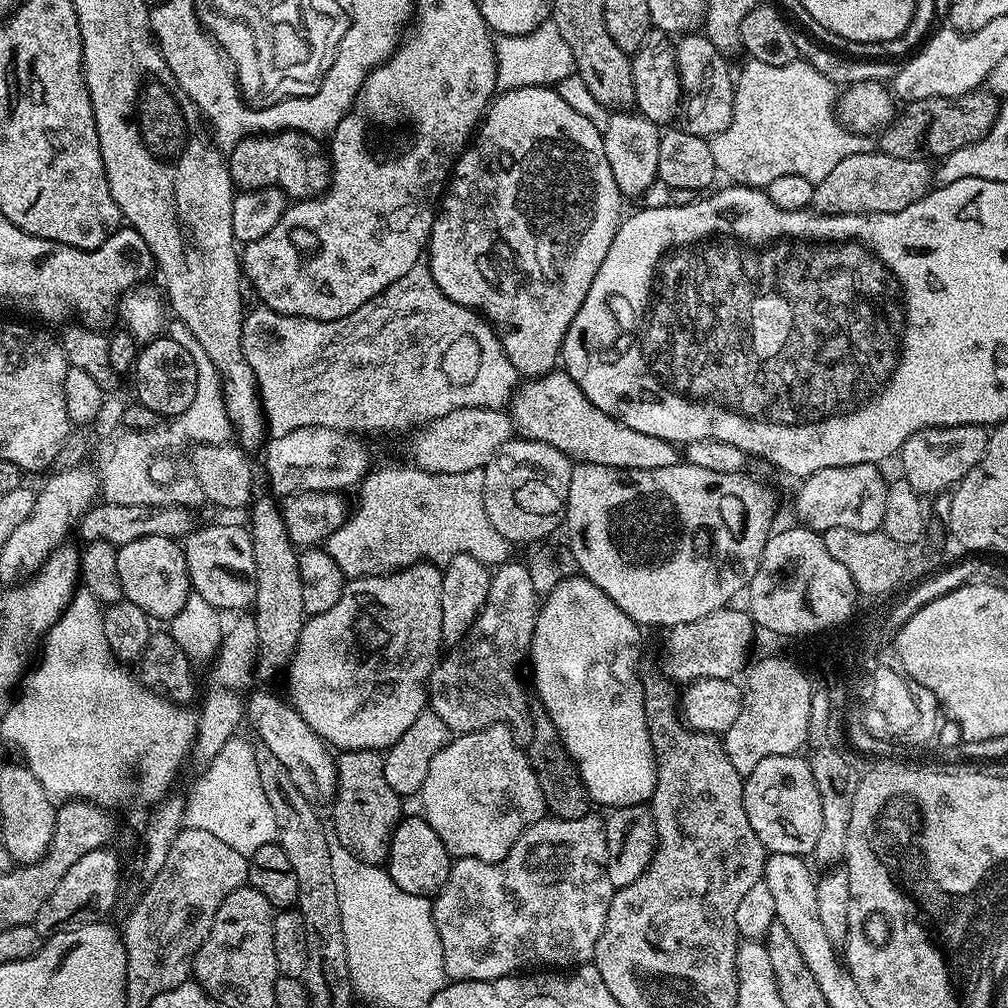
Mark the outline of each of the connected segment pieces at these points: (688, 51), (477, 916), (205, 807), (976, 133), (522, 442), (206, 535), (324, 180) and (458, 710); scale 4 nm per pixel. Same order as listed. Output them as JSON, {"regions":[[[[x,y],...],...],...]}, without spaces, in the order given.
{"regions":[[[[684,34],[675,41],[676,65],[680,75],[680,91],[682,93],[683,131],[711,138],[722,134],[726,126],[734,118],[734,72],[728,69],[725,53],[710,42],[703,34]]],[[[589,814],[573,820],[557,820],[545,818],[530,826],[514,842],[510,854],[493,864],[483,864],[481,860],[466,858],[457,859],[453,863],[448,880],[432,900],[432,917],[438,930],[438,938],[442,942],[442,958],[444,968],[453,981],[458,980],[497,980],[503,976],[523,973],[525,970],[568,970],[573,966],[584,966],[595,957],[596,943],[608,921],[608,911],[614,889],[608,873],[608,851],[606,850],[606,834],[604,820]]],[[[240,739],[228,740],[215,758],[207,761],[208,769],[197,778],[184,800],[184,824],[197,833],[220,838],[238,854],[249,857],[264,843],[276,840],[276,827],[270,802],[266,802],[266,794],[262,794],[262,784],[258,782],[253,745]]],[[[987,90],[967,92],[954,97],[939,96],[914,100],[905,103],[902,110],[897,111],[892,117],[892,121],[879,129],[878,148],[879,151],[890,154],[894,158],[918,160],[921,159],[922,154],[943,158],[954,154],[954,150],[962,150],[978,142],[978,138],[982,138],[991,130],[997,111],[997,97]]],[[[513,438],[507,440],[490,458],[490,462],[482,469],[484,474],[484,509],[486,518],[490,518],[490,526],[502,534],[513,545],[535,545],[544,542],[553,534],[556,527],[563,525],[566,520],[568,507],[568,491],[570,490],[570,478],[572,477],[573,461],[569,460],[562,450],[550,446],[546,442]]],[[[208,524],[205,528],[193,527],[192,531],[183,537],[182,547],[193,593],[201,595],[217,610],[226,610],[232,612],[231,614],[251,609],[255,605],[254,546],[252,533],[245,525],[244,528],[240,524]]],[[[274,132],[245,136],[227,153],[228,173],[237,189],[280,188],[288,198],[306,200],[328,191],[332,161],[319,139],[305,132]]],[[[505,562],[492,572],[484,609],[464,639],[437,659],[428,679],[428,704],[430,711],[446,722],[449,733],[477,732],[492,724],[504,724],[517,744],[526,746],[532,740],[534,726],[530,692],[520,681],[520,660],[522,664],[532,641],[538,595],[527,563],[512,563]]]]}

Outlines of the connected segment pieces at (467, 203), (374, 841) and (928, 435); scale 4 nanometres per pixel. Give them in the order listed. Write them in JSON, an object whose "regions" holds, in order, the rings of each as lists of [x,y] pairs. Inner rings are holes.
{"regions":[[[[526,86],[501,91],[489,104],[474,139],[461,152],[446,185],[446,191],[439,201],[439,211],[436,212],[436,221],[432,223],[432,236],[426,249],[428,273],[434,278],[438,290],[446,294],[446,298],[480,313],[491,324],[514,366],[517,377],[545,376],[547,372],[557,367],[566,330],[570,330],[574,314],[578,314],[582,302],[586,302],[586,290],[590,290],[590,282],[594,282],[594,274],[598,274],[598,266],[602,266],[602,258],[606,258],[610,242],[614,242],[614,234],[620,229],[622,219],[620,200],[622,201],[620,187],[614,182],[610,162],[606,162],[602,129],[594,126],[594,122],[590,122],[586,114],[578,114],[578,110],[574,110],[574,106],[570,106],[570,102],[566,102],[566,98],[558,95],[552,86],[547,88]]],[[[378,751],[340,752],[336,759],[336,795],[332,804],[332,828],[336,831],[336,840],[351,856],[360,859],[361,864],[383,865],[388,859],[388,844],[392,841],[392,832],[402,819],[400,812],[401,797],[386,782],[384,757]]],[[[963,424],[953,428],[923,428],[901,446],[898,453],[902,479],[910,482],[915,492],[927,494],[927,492],[944,492],[955,489],[961,478],[986,454],[989,429],[978,424]]]]}

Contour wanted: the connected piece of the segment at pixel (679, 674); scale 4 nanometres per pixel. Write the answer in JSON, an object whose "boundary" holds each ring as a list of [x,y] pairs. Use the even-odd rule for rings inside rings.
{"boundary":[[[736,607],[719,608],[706,614],[706,618],[667,629],[665,636],[668,637],[664,640],[664,653],[659,664],[664,675],[676,682],[731,680],[738,677],[740,671],[741,675],[749,663],[748,651],[752,648],[754,625],[751,615],[743,607]]]}

